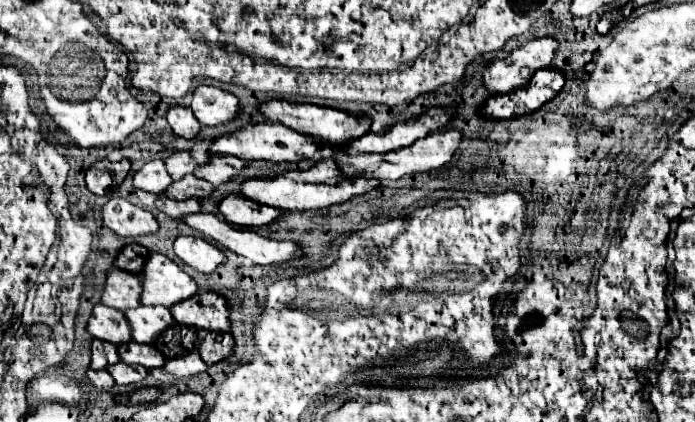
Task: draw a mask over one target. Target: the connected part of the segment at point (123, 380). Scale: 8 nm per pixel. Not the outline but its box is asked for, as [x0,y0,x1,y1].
[107,362,147,386]

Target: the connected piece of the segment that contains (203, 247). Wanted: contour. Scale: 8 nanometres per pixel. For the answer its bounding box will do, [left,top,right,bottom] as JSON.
[175,236,225,274]

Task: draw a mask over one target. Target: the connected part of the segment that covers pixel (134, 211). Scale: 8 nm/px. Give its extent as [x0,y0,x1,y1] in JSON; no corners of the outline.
[103,196,159,238]

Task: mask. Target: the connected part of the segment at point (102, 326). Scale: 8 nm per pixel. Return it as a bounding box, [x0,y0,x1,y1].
[87,304,133,344]

